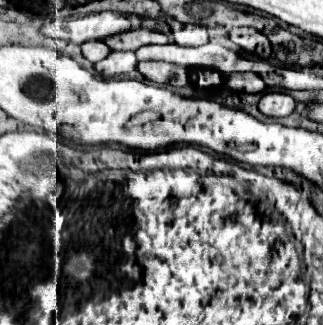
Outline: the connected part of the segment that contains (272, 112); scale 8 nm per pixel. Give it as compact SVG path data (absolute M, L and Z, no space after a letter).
M266 92L258 102L258 110L270 118L290 116L294 112L294 108L296 108L294 98L284 92Z

